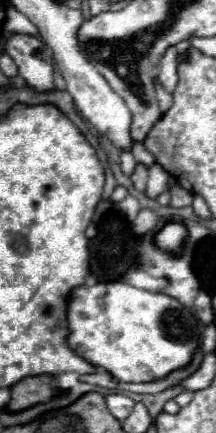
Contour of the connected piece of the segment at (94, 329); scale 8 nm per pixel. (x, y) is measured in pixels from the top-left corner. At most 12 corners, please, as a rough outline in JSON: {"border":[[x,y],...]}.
{"border":[[124,281],[68,295],[68,347],[120,381],[190,363],[200,323]]}

